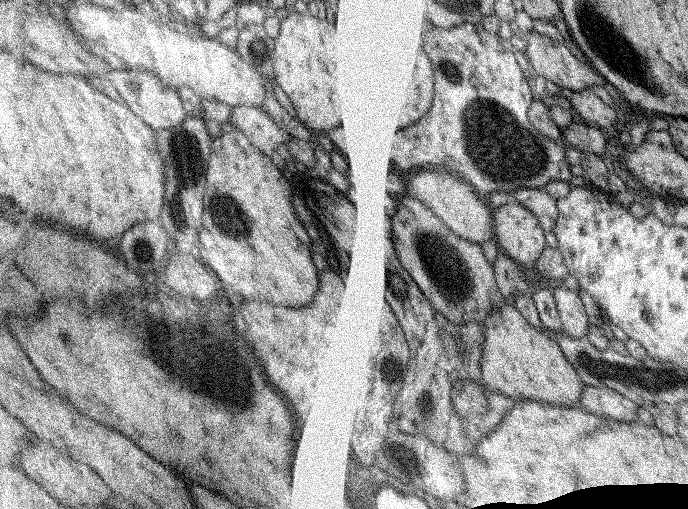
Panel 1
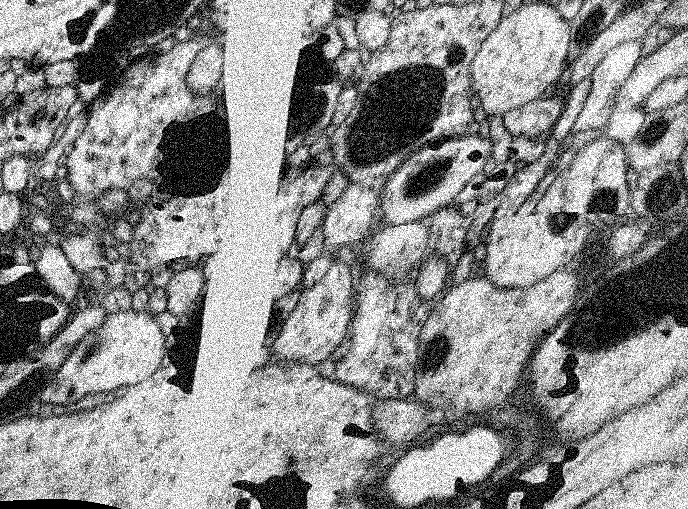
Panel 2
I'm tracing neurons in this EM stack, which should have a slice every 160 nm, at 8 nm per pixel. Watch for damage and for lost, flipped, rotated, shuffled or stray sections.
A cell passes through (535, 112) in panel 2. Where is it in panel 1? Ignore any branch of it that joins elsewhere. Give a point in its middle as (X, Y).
(255, 123)

